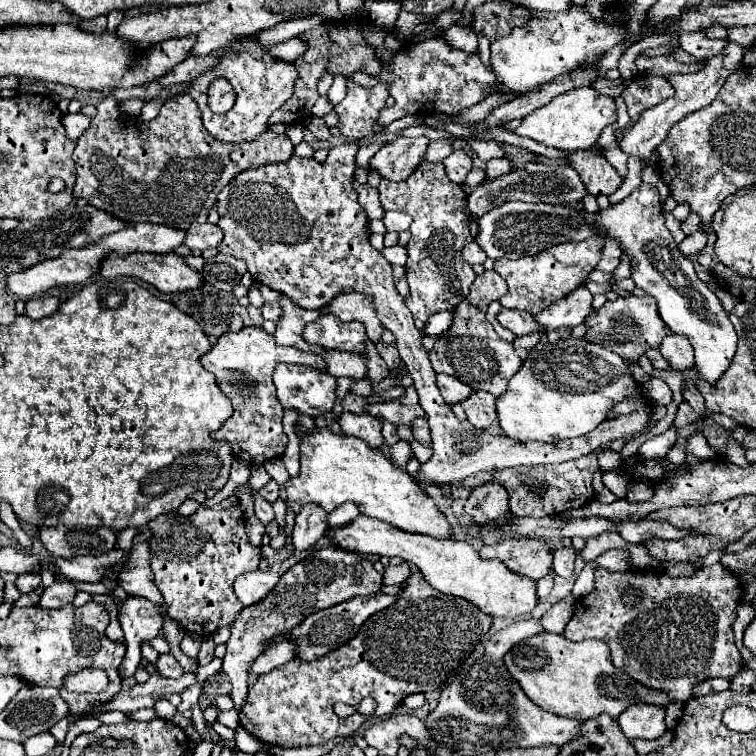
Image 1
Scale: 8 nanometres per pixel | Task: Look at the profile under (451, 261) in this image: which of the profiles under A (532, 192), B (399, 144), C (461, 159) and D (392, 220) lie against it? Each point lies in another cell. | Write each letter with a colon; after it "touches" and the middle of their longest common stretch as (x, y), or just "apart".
A: touches (468, 208)
B: touches (402, 179)
C: touches (448, 176)
D: touches (404, 213)

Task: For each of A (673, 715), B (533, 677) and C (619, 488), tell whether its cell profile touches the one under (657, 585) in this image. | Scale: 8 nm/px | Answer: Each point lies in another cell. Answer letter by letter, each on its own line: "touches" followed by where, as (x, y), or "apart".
A: touches (677, 702)
B: touches (616, 666)
C: apart

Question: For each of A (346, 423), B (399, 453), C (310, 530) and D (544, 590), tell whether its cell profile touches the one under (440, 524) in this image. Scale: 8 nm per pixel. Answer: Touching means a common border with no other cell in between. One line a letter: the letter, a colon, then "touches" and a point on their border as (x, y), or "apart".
A: touches (360, 439)
B: touches (396, 466)
C: touches (313, 504)
D: apart

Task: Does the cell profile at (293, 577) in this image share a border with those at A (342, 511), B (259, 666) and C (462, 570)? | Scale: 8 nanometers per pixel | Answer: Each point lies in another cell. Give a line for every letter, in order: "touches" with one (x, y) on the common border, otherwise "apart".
A: apart
B: touches (252, 662)
C: touches (348, 549)

